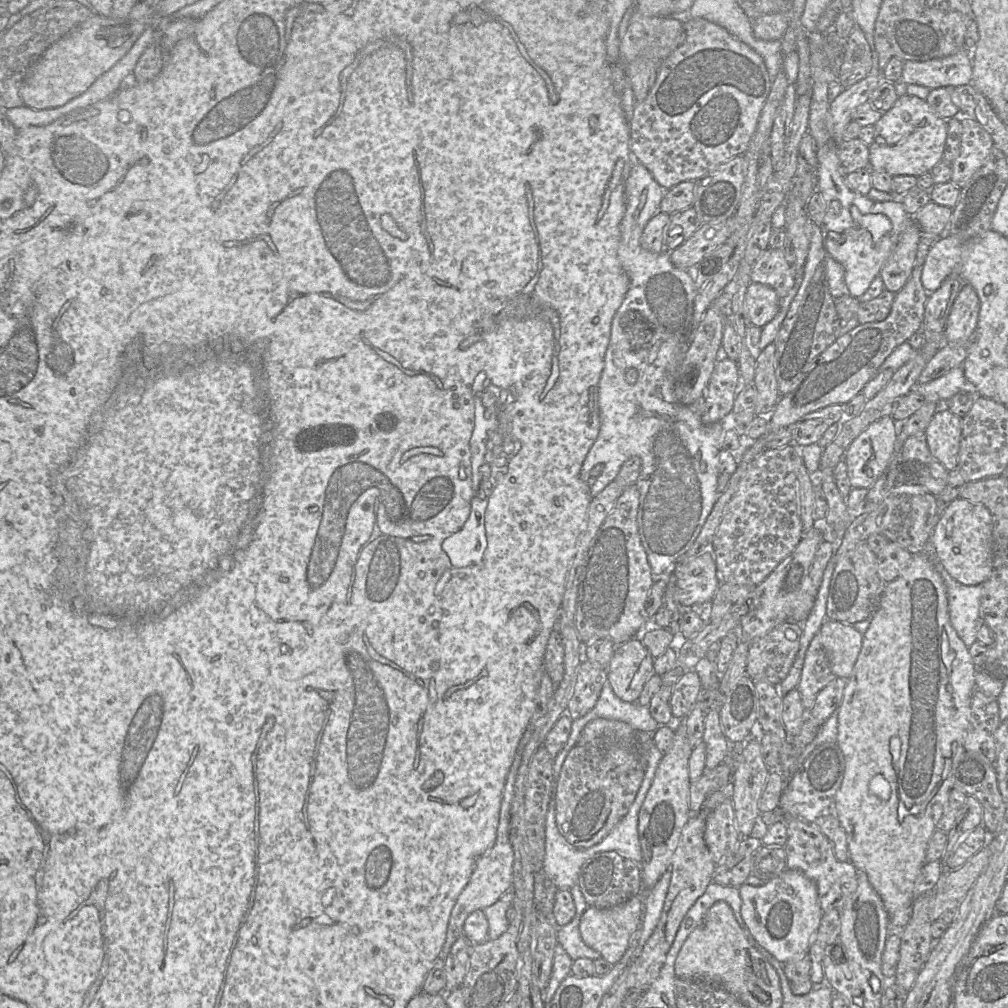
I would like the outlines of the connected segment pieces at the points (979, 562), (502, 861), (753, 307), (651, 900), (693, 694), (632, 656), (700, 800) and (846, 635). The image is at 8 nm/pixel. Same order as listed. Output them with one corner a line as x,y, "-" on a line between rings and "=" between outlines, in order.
956,498
943,511
930,538
931,550
939,565
964,585
985,582
992,571
993,534
989,510
981,503
=
516,753
504,786
495,842
489,850
478,858
469,882
457,898
450,914
446,937
438,956
439,959
445,960
456,940
464,935
465,920
472,912
493,905
506,891
512,889
514,851
509,839
509,820
515,781
521,760
522,754
=
751,282
745,295
745,308
752,325
762,328
779,311
780,298
773,288
=
671,865
658,879
652,889
642,886
642,890
637,896
640,896
641,900
645,899
645,917
643,921
643,929
640,937
640,946
648,941
652,935
656,925
659,922
662,909
664,906
664,900
666,898
668,887
670,884
672,875
=
695,669
685,673
673,686
672,715
686,717
695,706
701,690
701,680
=
639,637
618,644
607,666
607,681
625,702
637,702
654,672
654,657
=
726,763
707,770
690,785
690,810
696,813
701,809
707,797
715,791
727,791
732,799
732,772
=
826,619
819,634
836,677
848,679
862,647
863,634
849,623

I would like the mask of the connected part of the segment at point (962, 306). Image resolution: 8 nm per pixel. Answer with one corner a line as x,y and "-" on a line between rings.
964,284
947,319
944,341
969,342
977,328
980,300
970,284

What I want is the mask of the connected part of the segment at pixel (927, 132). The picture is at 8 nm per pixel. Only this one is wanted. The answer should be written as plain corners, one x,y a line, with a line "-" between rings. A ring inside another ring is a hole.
904,95
884,112
874,125
874,141
869,146
869,168
890,176
920,176
943,160
947,120
933,112
926,100

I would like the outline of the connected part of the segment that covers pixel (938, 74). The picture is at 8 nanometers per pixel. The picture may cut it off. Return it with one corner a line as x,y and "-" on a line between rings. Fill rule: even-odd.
966,47
956,53
927,61
904,61
901,81
929,89
958,87
972,82
971,51

